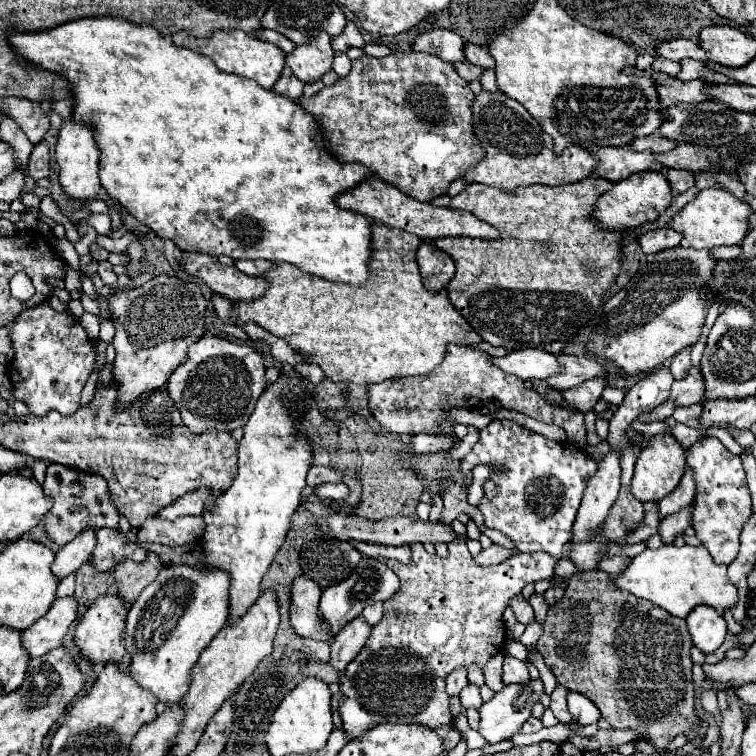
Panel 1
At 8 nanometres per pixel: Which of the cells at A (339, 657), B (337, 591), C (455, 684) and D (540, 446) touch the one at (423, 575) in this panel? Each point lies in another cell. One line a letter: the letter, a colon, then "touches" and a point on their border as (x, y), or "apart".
A: touches (359, 651)
B: touches (397, 577)
C: touches (447, 676)
D: touches (541, 551)

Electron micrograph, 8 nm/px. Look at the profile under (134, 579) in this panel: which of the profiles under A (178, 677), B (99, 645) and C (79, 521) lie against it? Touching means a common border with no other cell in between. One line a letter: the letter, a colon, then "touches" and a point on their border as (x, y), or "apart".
A: touches (145, 586)
B: touches (122, 597)
C: apart

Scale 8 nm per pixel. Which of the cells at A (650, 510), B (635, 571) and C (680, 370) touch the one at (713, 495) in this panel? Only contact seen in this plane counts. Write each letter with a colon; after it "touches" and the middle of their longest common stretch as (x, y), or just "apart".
A: apart
B: touches (711, 556)
C: apart

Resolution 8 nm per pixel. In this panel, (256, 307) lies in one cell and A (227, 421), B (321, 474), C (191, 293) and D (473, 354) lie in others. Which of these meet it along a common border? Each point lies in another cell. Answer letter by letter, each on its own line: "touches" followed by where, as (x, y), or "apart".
A: apart
B: apart
C: apart
D: touches (423, 374)

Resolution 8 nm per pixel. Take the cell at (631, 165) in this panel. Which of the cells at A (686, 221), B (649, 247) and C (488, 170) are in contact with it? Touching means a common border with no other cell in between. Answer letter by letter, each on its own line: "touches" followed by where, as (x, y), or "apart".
A: apart
B: apart
C: touches (599, 161)

